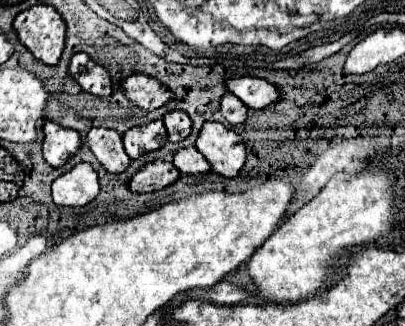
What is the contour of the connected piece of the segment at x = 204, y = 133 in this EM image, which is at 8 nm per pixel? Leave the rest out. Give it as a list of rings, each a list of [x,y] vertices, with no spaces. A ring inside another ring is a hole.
[[[205,122],[195,140],[195,148],[207,158],[211,172],[233,178],[245,164],[245,142],[221,122]]]

